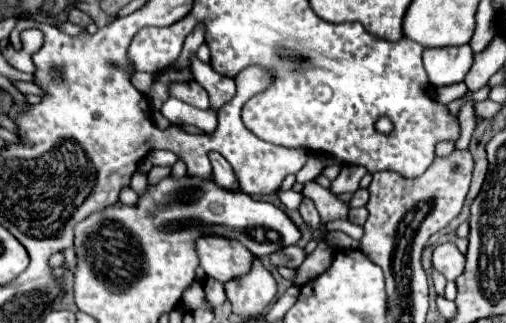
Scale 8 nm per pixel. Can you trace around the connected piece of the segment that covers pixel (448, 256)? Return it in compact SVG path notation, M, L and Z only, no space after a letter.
M447 242L447 244L439 244L433 250L431 256L431 264L437 272L441 272L447 280L455 280L463 268L465 268L465 256L457 250L455 244Z

